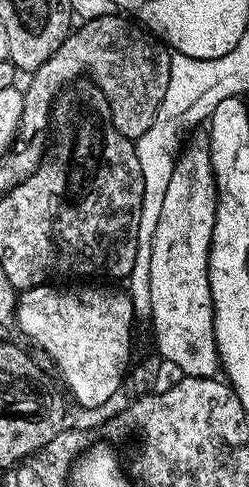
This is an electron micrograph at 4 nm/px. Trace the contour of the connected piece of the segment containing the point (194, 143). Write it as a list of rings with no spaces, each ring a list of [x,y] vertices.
[[[197,127],[183,142],[170,175],[170,184],[162,199],[162,211],[158,211],[158,223],[154,227],[154,239],[150,247],[150,324],[156,332],[155,352],[170,366],[181,369],[186,377],[216,377],[221,372],[220,356],[214,339],[214,311],[208,278],[208,256],[214,235],[216,218],[216,180],[210,159],[210,139],[207,128]]]

